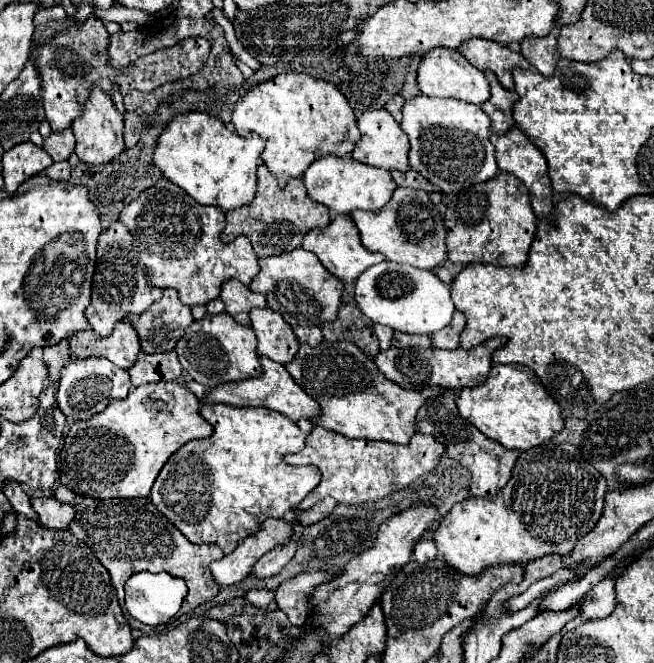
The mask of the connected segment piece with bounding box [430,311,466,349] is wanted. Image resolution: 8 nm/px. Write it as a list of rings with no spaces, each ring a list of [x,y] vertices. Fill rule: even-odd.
[[[456,311],[454,319],[452,319],[452,323],[448,327],[440,329],[440,333],[430,335],[432,345],[438,347],[438,349],[456,349],[456,347],[460,347],[458,341],[460,341],[460,333],[462,333],[464,325],[466,325],[466,317],[460,311]]]

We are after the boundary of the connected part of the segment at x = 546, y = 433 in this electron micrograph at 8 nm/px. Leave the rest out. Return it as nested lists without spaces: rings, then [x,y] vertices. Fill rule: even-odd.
[[[498,365],[496,369],[490,373],[484,385],[464,387],[460,391],[456,405],[464,419],[468,419],[492,441],[516,451],[538,447],[564,429],[560,405],[546,393],[532,369],[526,367],[526,371],[522,371],[512,365]]]

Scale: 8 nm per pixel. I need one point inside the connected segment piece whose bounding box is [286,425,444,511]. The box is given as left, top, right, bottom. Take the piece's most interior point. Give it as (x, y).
(354, 471)

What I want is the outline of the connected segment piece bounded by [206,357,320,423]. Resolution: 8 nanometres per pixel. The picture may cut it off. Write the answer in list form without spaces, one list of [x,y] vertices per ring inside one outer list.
[[[260,357],[262,363],[262,377],[254,377],[248,381],[238,381],[238,383],[228,383],[228,385],[218,385],[216,389],[210,389],[206,395],[206,403],[226,403],[234,407],[268,407],[272,411],[278,411],[292,421],[300,419],[318,419],[320,417],[320,405],[312,401],[308,393],[300,389],[290,377],[290,373],[284,369],[284,365],[276,365],[276,361],[268,361],[266,357]]]

